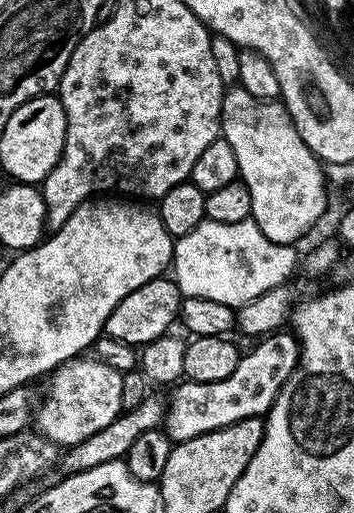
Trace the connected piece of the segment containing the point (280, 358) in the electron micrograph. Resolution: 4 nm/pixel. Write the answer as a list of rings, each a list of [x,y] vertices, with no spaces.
[[[276,332],[252,346],[255,347],[240,357],[237,368],[233,368],[232,374],[225,376],[225,380],[183,380],[170,391],[171,398],[166,399],[167,412],[163,415],[161,426],[172,443],[193,440],[197,436],[205,436],[205,432],[220,430],[246,418],[263,418],[266,415],[297,364],[299,340],[294,333]]]

